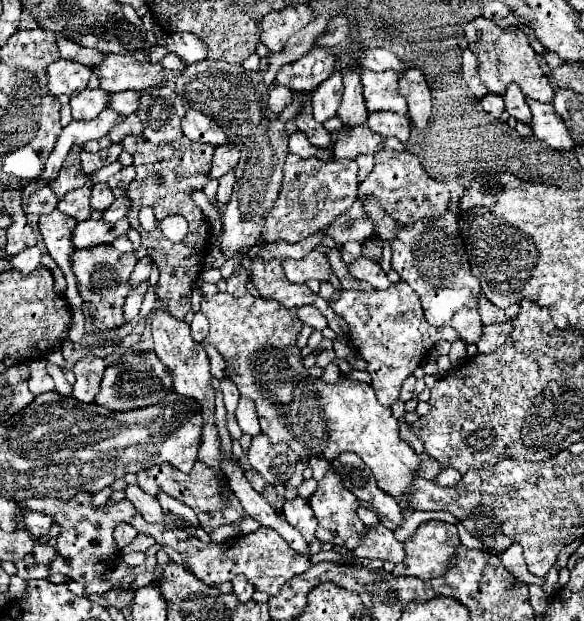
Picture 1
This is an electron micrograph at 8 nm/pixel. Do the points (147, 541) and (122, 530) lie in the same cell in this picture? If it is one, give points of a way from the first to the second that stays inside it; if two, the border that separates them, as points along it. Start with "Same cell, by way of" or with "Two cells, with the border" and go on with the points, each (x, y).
Two cells, with the border (119, 550), (126, 549), (128, 545), (131, 545), (131, 542), (140, 533)

